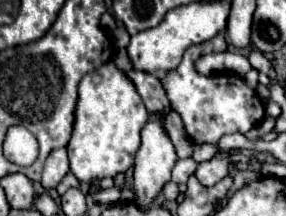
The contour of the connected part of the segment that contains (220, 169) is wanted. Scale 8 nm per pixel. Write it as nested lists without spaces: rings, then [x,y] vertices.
[[[222,152],[222,154],[214,156],[212,160],[198,164],[196,178],[198,178],[198,182],[200,182],[202,186],[210,188],[210,186],[218,184],[218,182],[228,174],[230,162],[240,162],[240,160],[242,160],[240,152]]]

